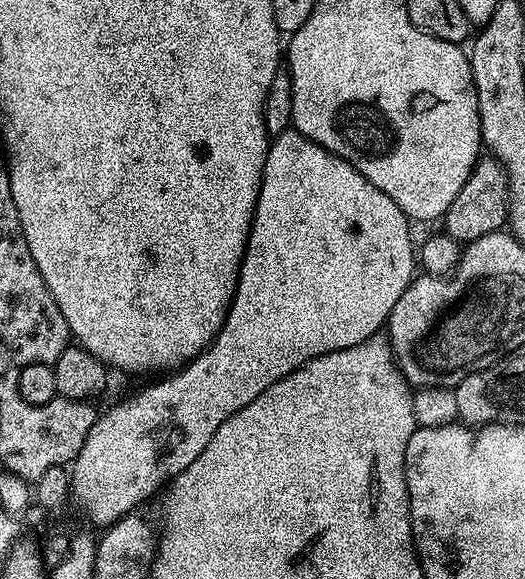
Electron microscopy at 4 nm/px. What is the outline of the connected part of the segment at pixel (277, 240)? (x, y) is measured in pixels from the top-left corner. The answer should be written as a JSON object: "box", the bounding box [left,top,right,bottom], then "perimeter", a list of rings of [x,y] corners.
{"box":[70,126,414,526],"perimeter":[[[291,126],[282,134],[271,137],[264,163],[264,177],[260,183],[260,197],[252,215],[252,229],[248,231],[248,245],[244,251],[244,257],[240,263],[240,273],[236,279],[236,293],[232,299],[232,304],[228,307],[223,328],[212,340],[212,343],[183,368],[157,379],[160,380],[157,384],[152,384],[149,388],[134,393],[129,400],[124,400],[121,404],[106,409],[105,412],[103,409],[97,415],[90,434],[86,434],[86,442],[82,442],[82,450],[70,465],[71,499],[75,503],[77,500],[81,510],[94,523],[100,524],[99,526],[113,524],[122,517],[135,513],[139,509],[136,508],[139,504],[150,499],[156,491],[159,493],[173,478],[182,474],[182,470],[186,470],[186,466],[190,466],[190,462],[194,462],[194,458],[198,458],[198,454],[202,454],[202,450],[206,450],[210,438],[214,438],[218,426],[222,426],[222,422],[226,422],[226,418],[230,418],[238,410],[250,406],[250,402],[254,402],[254,398],[258,398],[258,394],[262,394],[262,390],[274,386],[274,382],[286,378],[286,374],[298,370],[306,362],[310,362],[322,354],[330,354],[334,350],[346,350],[350,346],[358,346],[358,342],[366,342],[366,338],[377,335],[387,325],[388,315],[394,310],[394,302],[398,302],[398,298],[402,298],[402,294],[414,279],[414,271],[412,272],[412,264],[414,268],[414,244],[412,248],[412,232],[408,227],[410,227],[410,221],[405,216],[404,211],[396,205],[394,198],[386,198],[386,194],[382,194],[382,190],[378,190],[378,186],[374,186],[374,182],[367,180],[353,164],[346,162],[341,156],[335,156],[334,153],[328,152]]]}

